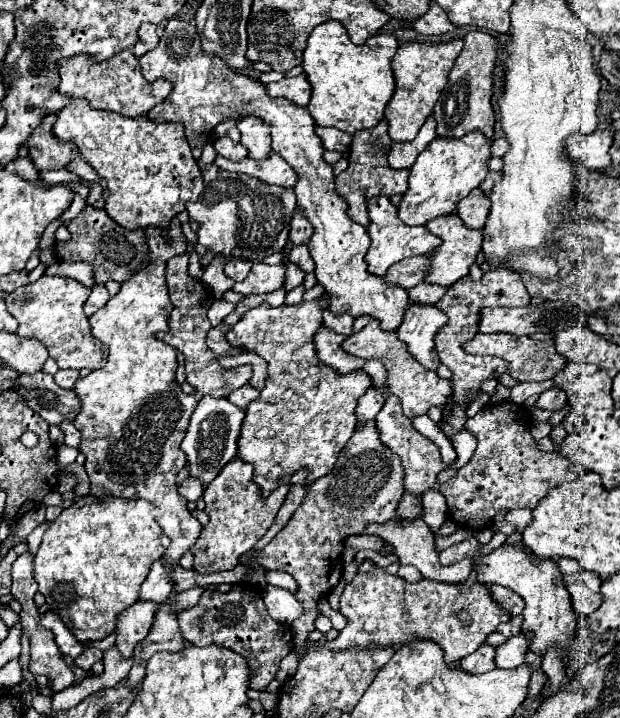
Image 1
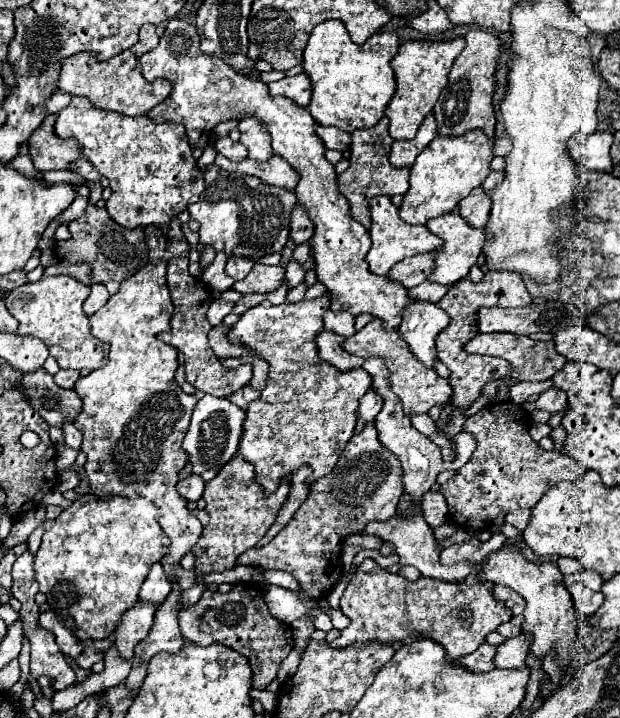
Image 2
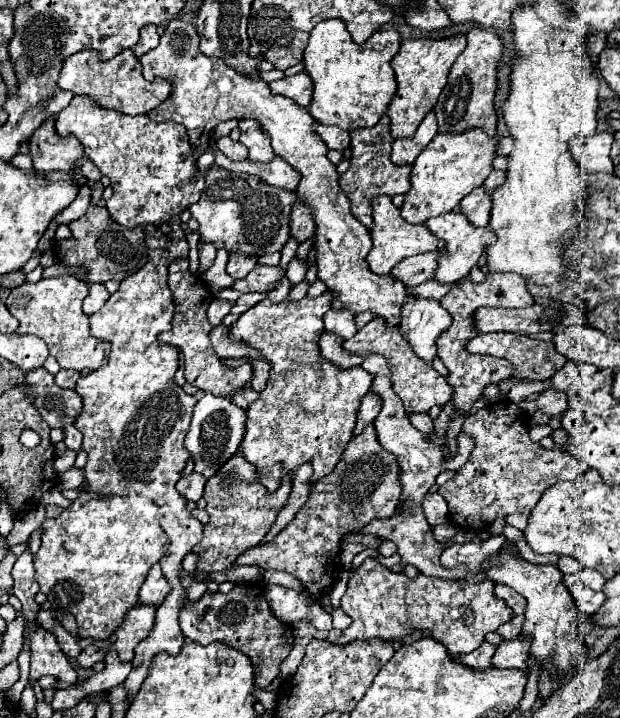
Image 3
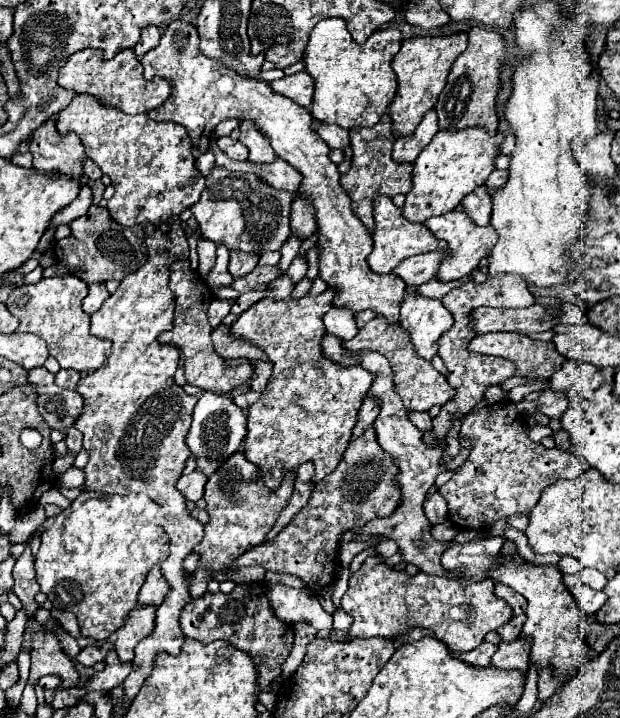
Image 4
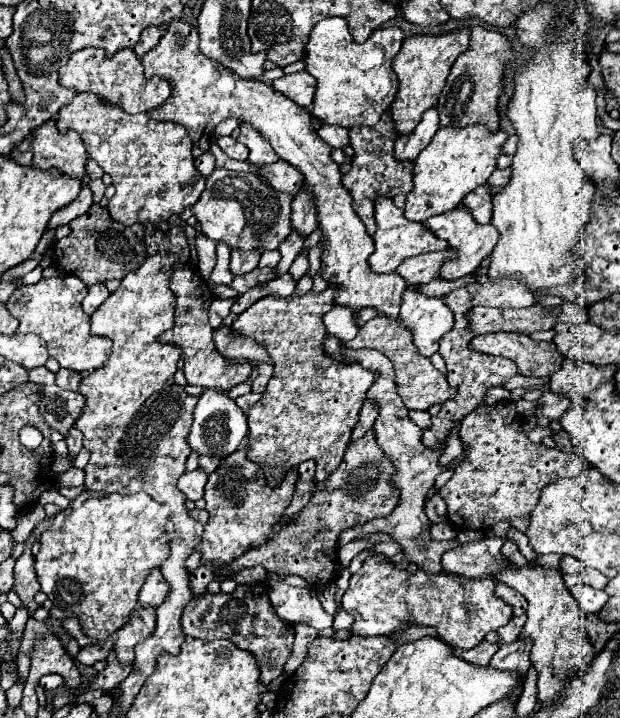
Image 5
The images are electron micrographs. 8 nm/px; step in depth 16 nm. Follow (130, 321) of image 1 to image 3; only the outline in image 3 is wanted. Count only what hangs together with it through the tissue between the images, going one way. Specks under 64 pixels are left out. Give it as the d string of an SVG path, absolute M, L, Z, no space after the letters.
M174 220L164 226L146 224L144 232L148 262L132 276L126 276L120 282L118 292L114 292L106 304L90 316L92 336L112 342L112 352L102 368L78 380L76 392L82 396L84 408L74 422L74 426L84 434L82 448L88 452L84 474L90 492L100 496L128 496L140 492L152 498L158 506L168 506L170 510L169 515L161 520L163 530L170 536L170 554L160 562L160 566L172 590L156 610L156 622L150 636L136 646L132 672L124 680L130 700L138 694L146 674L150 672L154 656L158 652L176 654L184 644L184 634L178 624L180 610L186 604L182 560L200 542L204 528L186 510L186 498L176 490L176 482L188 460L184 436L190 428L192 410L198 398L188 396L174 382L180 354L178 348L158 342L158 334L172 328L170 324L174 316L174 300L168 288L168 264L170 260L188 258L188 242L180 224L174 224Z

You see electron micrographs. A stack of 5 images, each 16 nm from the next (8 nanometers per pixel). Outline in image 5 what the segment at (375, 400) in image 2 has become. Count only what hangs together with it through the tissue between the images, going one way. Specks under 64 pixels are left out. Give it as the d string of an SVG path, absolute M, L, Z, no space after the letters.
M366 400L364 406L362 406L362 410L360 410L360 419L358 420L358 424L354 426L354 430L352 430L352 438L350 440L356 442L360 436L364 436L364 432L372 430L376 416L378 416L378 408Z

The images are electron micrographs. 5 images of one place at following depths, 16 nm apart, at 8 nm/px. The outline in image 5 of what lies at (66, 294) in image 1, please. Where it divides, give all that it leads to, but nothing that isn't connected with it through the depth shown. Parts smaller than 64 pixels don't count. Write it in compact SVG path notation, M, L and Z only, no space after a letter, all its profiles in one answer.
M64 274L56 278L42 278L38 284L18 286L6 308L14 318L20 320L18 332L40 336L46 342L50 356L54 356L62 368L96 370L108 360L112 340L106 336L92 336L90 316L82 310L82 300L86 294L88 288L82 280L72 274Z

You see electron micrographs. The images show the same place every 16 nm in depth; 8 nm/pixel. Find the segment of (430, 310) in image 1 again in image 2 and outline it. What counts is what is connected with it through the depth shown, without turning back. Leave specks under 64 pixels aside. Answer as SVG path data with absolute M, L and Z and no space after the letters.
M408 298L402 310L400 334L410 344L412 352L424 364L434 366L436 360L436 336L450 324L450 316L438 302Z

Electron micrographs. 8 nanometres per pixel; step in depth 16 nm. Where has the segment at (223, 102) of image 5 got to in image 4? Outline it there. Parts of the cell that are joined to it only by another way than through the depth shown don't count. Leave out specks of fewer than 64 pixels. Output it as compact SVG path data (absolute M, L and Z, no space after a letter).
M174 20L166 28L160 44L142 56L144 78L160 76L170 82L172 94L160 108L154 108L148 116L156 122L172 120L186 126L192 138L192 154L198 158L206 146L200 146L202 136L210 136L214 128L228 118L248 120L270 140L278 158L292 164L302 172L304 180L300 192L304 192L316 208L316 220L320 230L320 276L328 286L340 294L334 298L334 306L346 306L352 312L372 308L376 314L386 316L390 322L398 322L400 304L404 298L404 280L394 274L374 274L366 262L374 242L366 232L366 226L352 210L352 198L340 184L338 166L330 160L330 146L312 130L312 116L306 108L294 104L282 94L276 94L264 80L248 80L236 76L230 68L218 64L214 58L206 58L198 50L198 32L194 26Z

